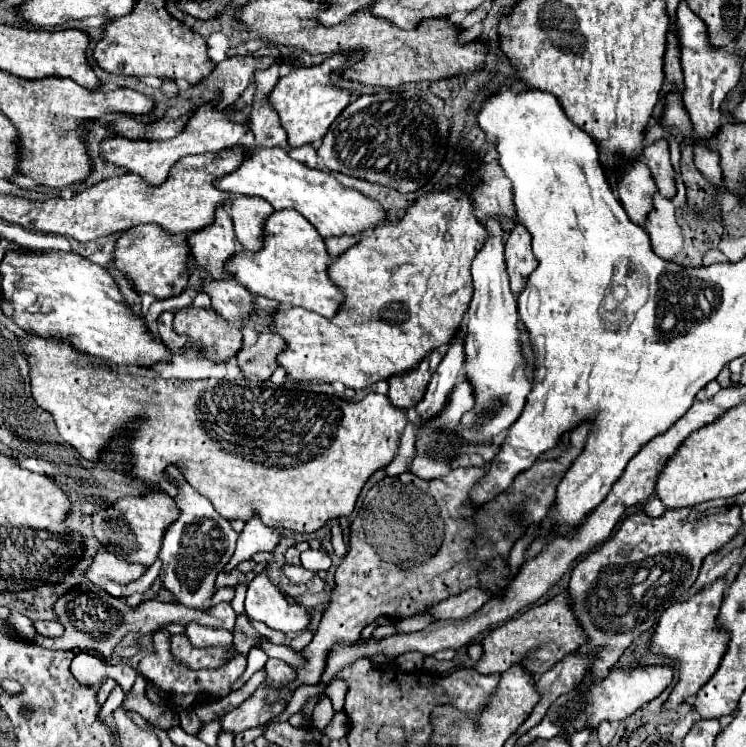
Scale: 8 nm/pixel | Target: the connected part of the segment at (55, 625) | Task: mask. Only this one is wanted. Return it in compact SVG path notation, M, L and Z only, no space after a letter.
M37 620L37 622L33 622L33 626L35 626L37 634L49 636L49 638L63 634L63 626L57 620Z

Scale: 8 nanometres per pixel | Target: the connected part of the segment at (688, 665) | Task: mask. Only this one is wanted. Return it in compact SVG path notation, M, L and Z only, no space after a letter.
M717 578L707 588L693 594L691 598L669 606L659 618L659 624L651 636L651 646L659 646L665 656L669 656L671 660L675 660L681 666L681 676L679 676L681 680L677 682L675 690L671 692L667 704L665 704L667 708L677 708L687 696L695 696L699 692L699 688L719 668L719 662L721 662L721 658L727 650L727 642L729 642L729 632L723 632L717 626L723 590L725 590L725 580Z

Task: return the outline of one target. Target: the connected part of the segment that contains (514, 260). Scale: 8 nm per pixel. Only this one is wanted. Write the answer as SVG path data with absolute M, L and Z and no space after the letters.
M517 224L509 234L505 244L505 262L511 278L511 290L519 294L527 284L527 276L537 268L537 258L531 250L531 234L523 224Z

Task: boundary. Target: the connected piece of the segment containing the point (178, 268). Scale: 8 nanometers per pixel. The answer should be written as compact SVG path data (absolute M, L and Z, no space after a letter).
M141 224L137 228L131 228L129 232L121 234L121 238L115 244L115 264L121 272L125 272L137 292L151 294L153 298L169 298L181 294L191 278L191 270L187 266L187 258L191 254L191 246L187 242L187 234L183 236L181 242L173 240L173 234L163 230L157 224Z

